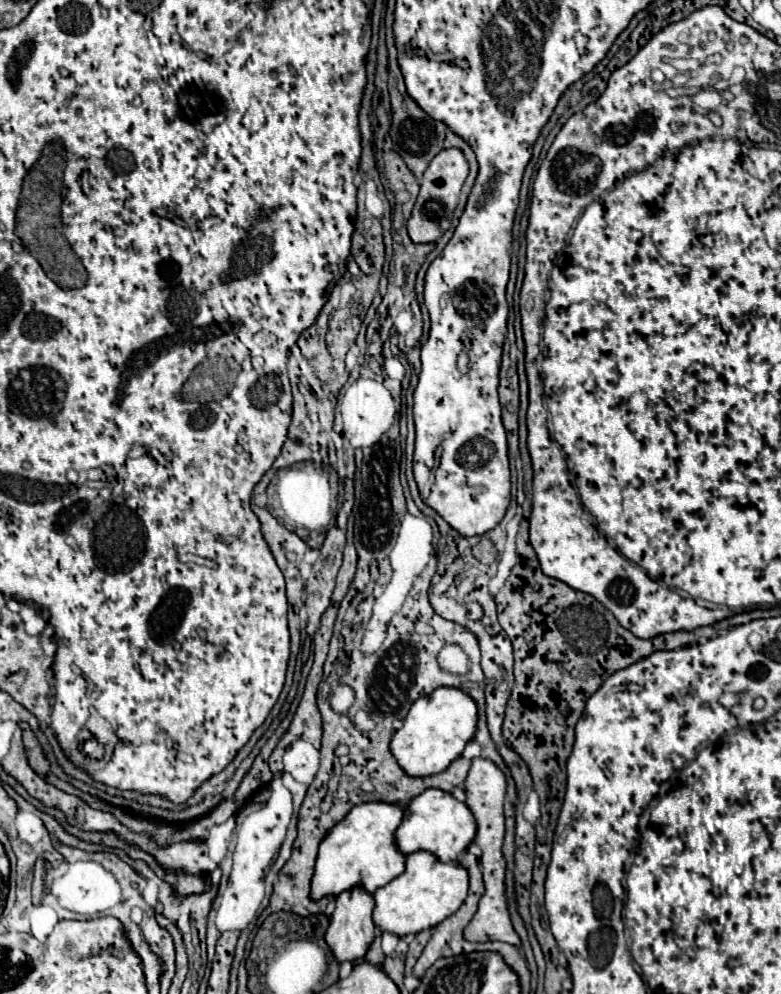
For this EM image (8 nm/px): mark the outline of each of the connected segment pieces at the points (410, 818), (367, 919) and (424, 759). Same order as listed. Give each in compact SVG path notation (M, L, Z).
M428 788L420 796L416 796L404 814L400 828L396 830L396 846L404 854L412 854L418 850L432 852L442 862L458 862L466 848L472 844L476 836L476 818L470 808L456 800L450 792Z
M356 886L352 890L346 890L336 896L336 910L334 910L334 914L330 918L330 926L326 930L326 942L332 948L338 962L344 962L344 960L354 962L366 954L368 944L376 936L372 910L374 910L374 898L364 886Z
M438 688L416 700L404 718L402 728L394 734L390 750L400 768L410 776L432 776L444 772L474 738L478 726L478 706L460 688Z

